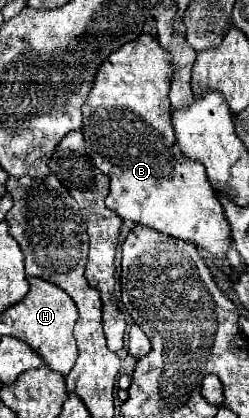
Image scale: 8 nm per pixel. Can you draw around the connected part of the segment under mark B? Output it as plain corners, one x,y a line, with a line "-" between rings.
143,33
135,41
121,45
97,69
91,91
83,103
83,127
79,131
85,137
85,149
89,149
93,163
111,179
109,195
105,199
105,205
111,211
115,211
121,219
129,219
171,237
195,243
207,249
213,257
223,259
231,247
229,223
225,221
223,209
219,207
215,189
205,177
205,167
199,161
185,157
175,141
171,127
171,103
167,97
171,79
171,57
151,35

